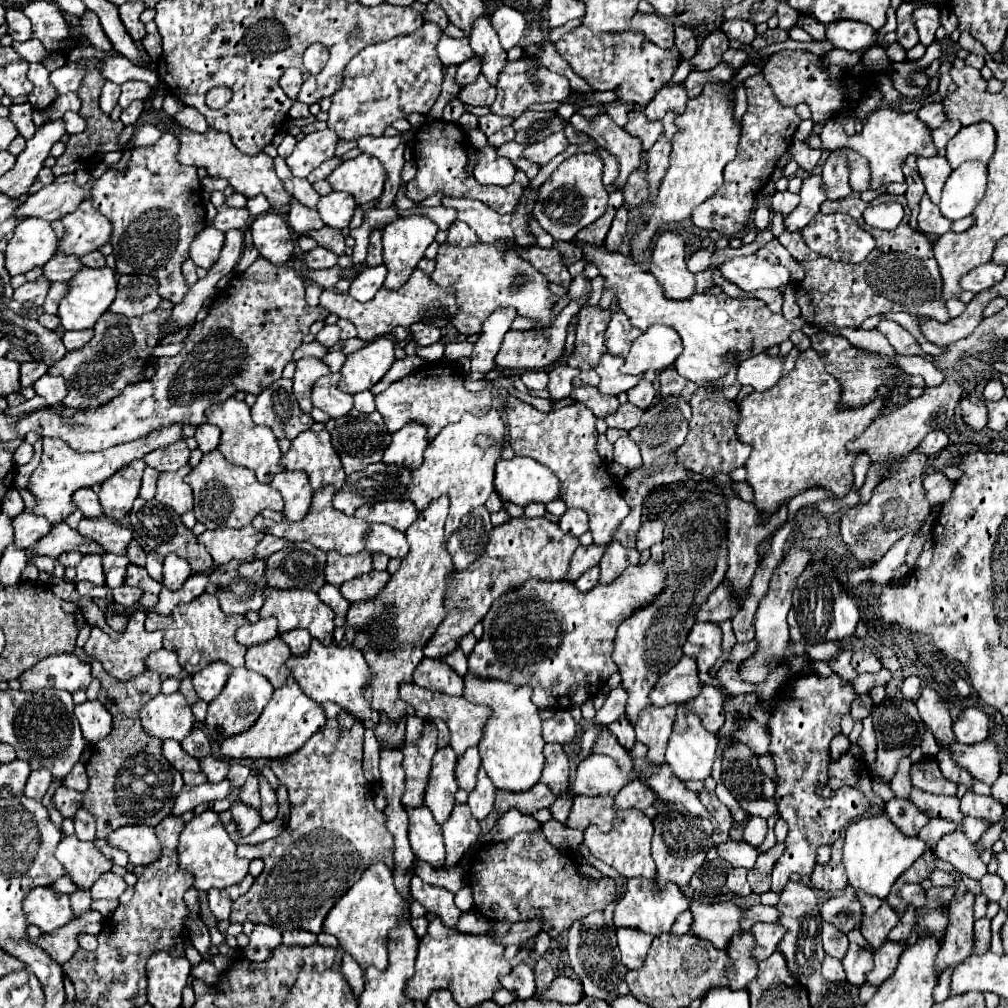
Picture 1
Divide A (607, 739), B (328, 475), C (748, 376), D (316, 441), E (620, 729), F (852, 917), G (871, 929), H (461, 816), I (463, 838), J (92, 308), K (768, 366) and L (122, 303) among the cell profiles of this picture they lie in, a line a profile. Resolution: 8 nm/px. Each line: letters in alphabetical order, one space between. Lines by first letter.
A
B D
C K
E
F
G
H I
J
L

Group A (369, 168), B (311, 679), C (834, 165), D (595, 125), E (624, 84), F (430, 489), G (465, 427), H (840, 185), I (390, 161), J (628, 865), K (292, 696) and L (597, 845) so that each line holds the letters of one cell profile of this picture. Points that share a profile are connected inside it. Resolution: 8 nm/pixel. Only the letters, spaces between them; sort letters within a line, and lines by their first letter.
A
B
C H
D
E
F G
I
J L
K

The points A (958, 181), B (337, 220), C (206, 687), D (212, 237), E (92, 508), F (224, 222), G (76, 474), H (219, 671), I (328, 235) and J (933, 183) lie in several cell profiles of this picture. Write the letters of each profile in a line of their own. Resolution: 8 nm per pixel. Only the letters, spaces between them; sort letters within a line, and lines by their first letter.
A
B
C H
D
E
F
G
I
J

